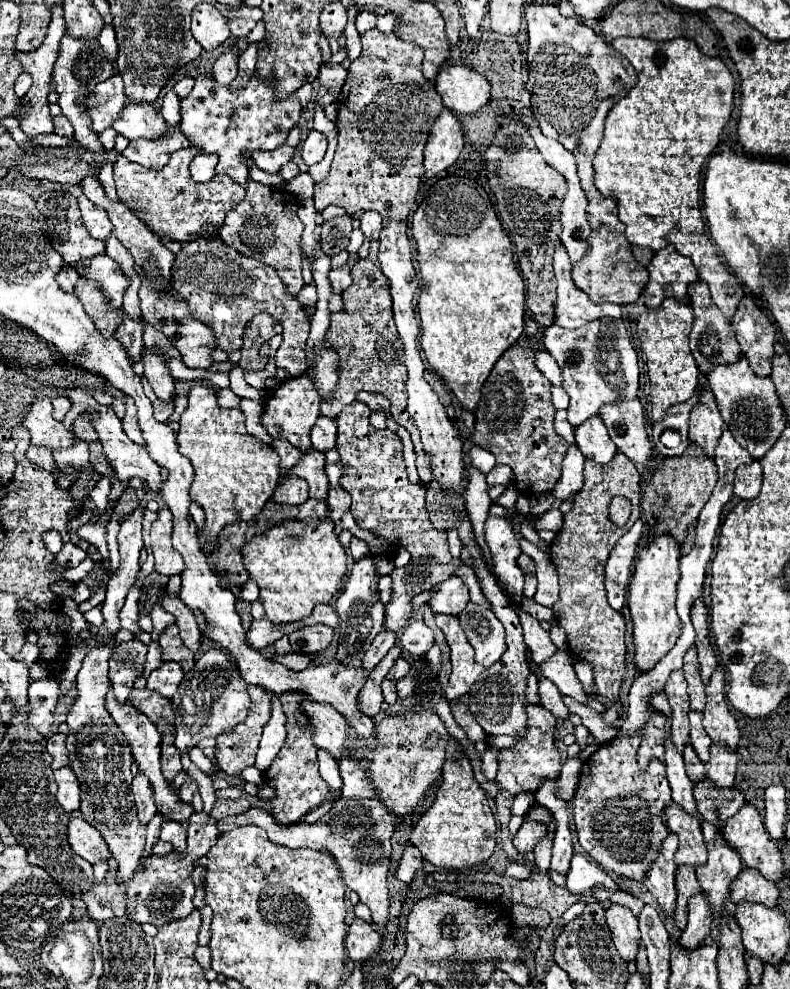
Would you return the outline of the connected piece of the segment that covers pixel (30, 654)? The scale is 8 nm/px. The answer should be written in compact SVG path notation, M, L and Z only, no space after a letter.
M25 642L23 650L15 658L21 660L21 662L25 662L25 664L31 664L31 662L39 660L39 646L37 644L31 644L31 642Z

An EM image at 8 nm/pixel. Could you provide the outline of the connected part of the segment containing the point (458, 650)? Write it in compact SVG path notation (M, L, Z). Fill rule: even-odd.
M437 614L435 622L443 630L443 634L447 638L447 644L451 648L453 672L449 676L449 684L447 684L445 696L447 696L447 700L457 700L457 698L461 698L463 694L467 694L471 690L473 682L479 678L479 674L485 668L475 662L473 646L467 644L465 632L461 630L457 616Z

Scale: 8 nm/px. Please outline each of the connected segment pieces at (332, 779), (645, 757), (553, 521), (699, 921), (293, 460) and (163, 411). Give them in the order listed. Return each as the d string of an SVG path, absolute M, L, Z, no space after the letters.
M319 750L319 774L321 778L329 784L333 792L341 790L341 774L339 774L339 764L333 756L329 756L325 750Z
M657 712L657 716L653 716L653 720L643 728L643 738L637 754L641 770L647 770L653 758L657 760L665 758L665 740L667 740L665 722L667 722L667 716L663 712Z
M551 508L549 512L545 512L545 514L539 518L539 528L559 532L559 530L563 528L563 514L561 514L559 510Z
M703 894L693 896L689 900L689 924L679 936L679 946L685 950L697 950L701 942L709 936L711 930L711 912L709 912L709 902L705 900Z
M272 438L272 447L280 456L281 470L291 473L292 468L302 457L303 453L282 438Z
M156 399L153 403L154 417L157 421L165 423L165 421L172 415L174 412L174 401L165 403Z

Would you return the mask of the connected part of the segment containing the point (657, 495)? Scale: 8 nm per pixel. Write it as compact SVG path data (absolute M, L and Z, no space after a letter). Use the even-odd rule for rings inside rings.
M691 444L685 454L661 462L653 472L651 482L647 484L641 502L641 508L645 510L645 522L651 528L651 536L657 538L671 534L679 544L683 544L685 536L689 536L689 528L697 522L699 512L707 504L717 478L715 462L695 444Z

